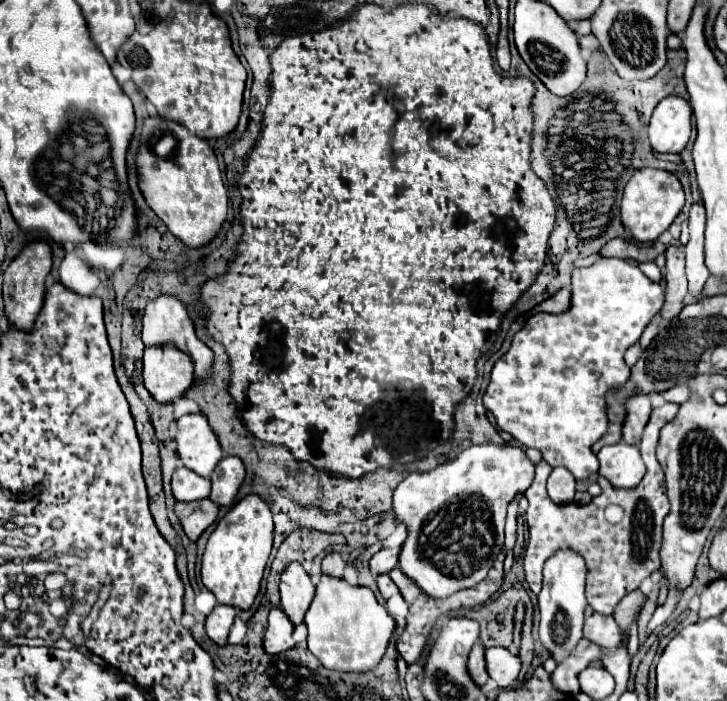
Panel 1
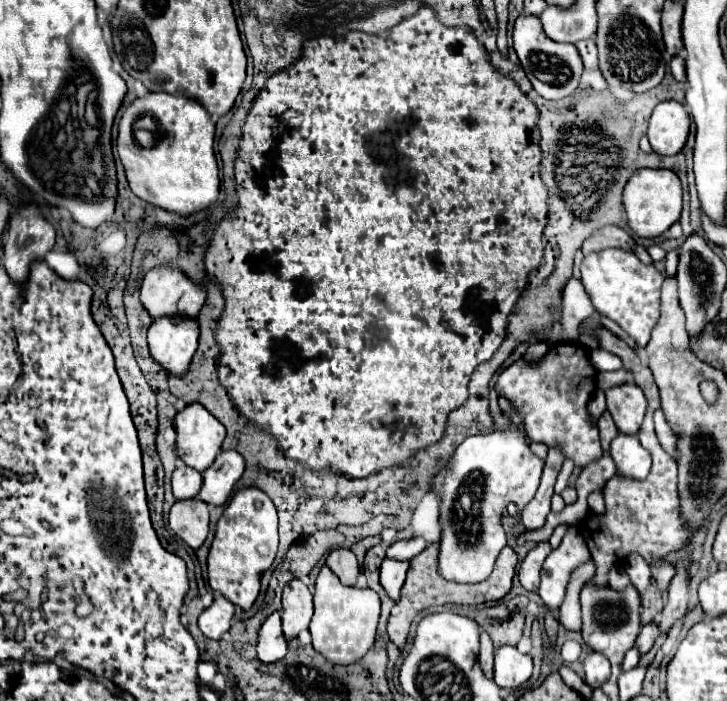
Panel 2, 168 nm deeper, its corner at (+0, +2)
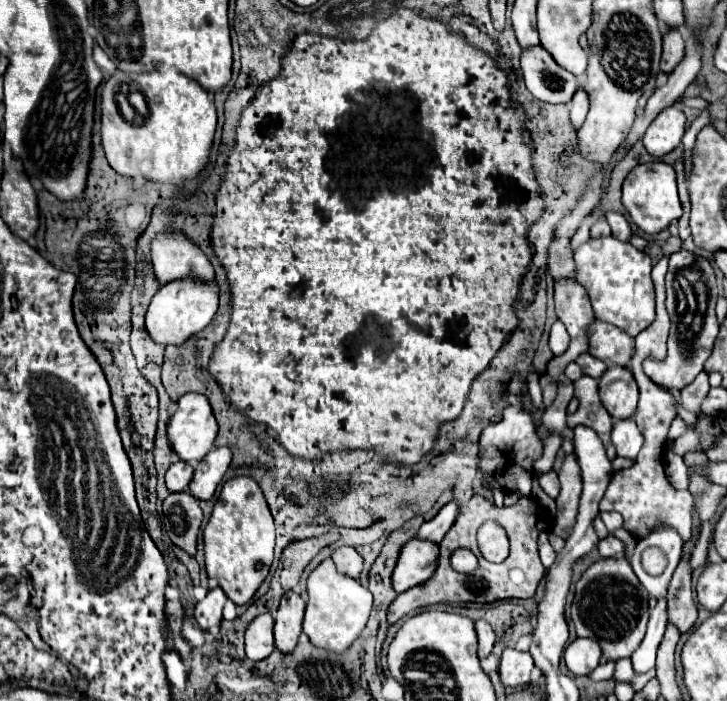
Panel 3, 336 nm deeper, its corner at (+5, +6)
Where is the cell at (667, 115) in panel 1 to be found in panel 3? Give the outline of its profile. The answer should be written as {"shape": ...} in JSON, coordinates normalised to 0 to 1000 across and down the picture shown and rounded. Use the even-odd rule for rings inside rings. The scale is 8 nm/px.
{"shape":[[[924,150],[913,155],[900,175],[894,175],[894,184],[886,190],[886,210],[897,224],[911,224],[922,218],[938,198],[944,181],[944,167],[941,161]]]}

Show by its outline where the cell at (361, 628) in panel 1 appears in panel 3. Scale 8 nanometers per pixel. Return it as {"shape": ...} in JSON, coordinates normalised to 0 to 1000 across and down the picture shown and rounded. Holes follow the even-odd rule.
{"shape":[[[457,797],[443,800],[424,820],[424,863],[418,880],[418,903],[426,914],[443,926],[454,926],[459,932],[473,932],[487,912],[503,894],[503,886],[512,872],[512,846],[501,840],[490,826],[462,815]]]}

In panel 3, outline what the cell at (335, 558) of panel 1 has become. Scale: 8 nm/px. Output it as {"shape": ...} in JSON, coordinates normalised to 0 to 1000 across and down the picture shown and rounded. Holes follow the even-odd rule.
{"shape":[[[468,780],[468,783],[459,786],[457,797],[459,797],[459,803],[462,803],[462,809],[465,809],[468,817],[476,817],[476,820],[481,820],[487,826],[495,823],[501,800],[490,789],[490,783],[484,783],[484,780]]]}

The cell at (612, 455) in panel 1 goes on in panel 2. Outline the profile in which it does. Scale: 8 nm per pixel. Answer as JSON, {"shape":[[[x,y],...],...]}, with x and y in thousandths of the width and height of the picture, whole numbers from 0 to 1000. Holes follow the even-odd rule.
{"shape":[[[849,621],[840,629],[840,655],[846,658],[849,678],[884,683],[895,672],[895,649],[882,638],[876,623],[868,621]]]}

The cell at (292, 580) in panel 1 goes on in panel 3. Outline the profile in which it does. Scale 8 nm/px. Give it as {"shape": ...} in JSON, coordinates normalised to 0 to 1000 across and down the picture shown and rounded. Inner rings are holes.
{"shape":[[[404,843],[391,846],[377,883],[380,883],[380,892],[377,892],[380,926],[388,932],[402,932],[415,903],[415,883],[418,883],[415,852]]]}

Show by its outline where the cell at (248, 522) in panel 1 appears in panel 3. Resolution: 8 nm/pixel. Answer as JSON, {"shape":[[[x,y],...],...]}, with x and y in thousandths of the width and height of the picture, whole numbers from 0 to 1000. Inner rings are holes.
{"shape":[[[322,680],[308,689],[308,698],[294,720],[292,738],[281,752],[281,789],[283,789],[286,823],[300,826],[300,835],[305,837],[305,843],[325,863],[338,863],[349,852],[360,829],[366,826],[377,797],[377,740],[371,735],[371,726],[358,692],[347,680]]]}

